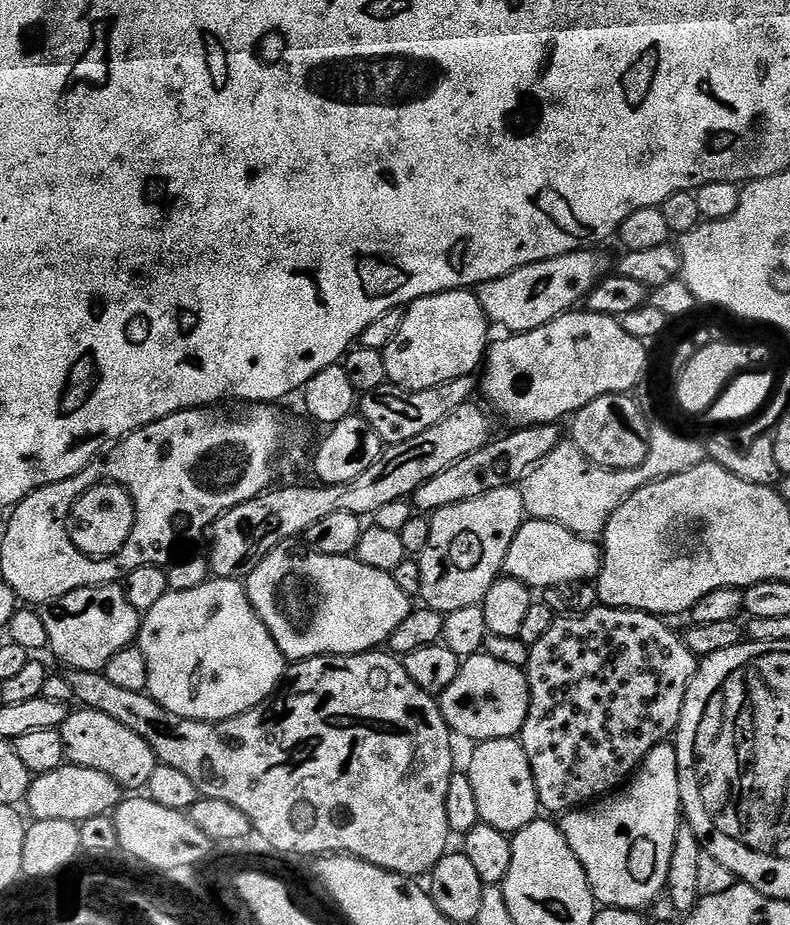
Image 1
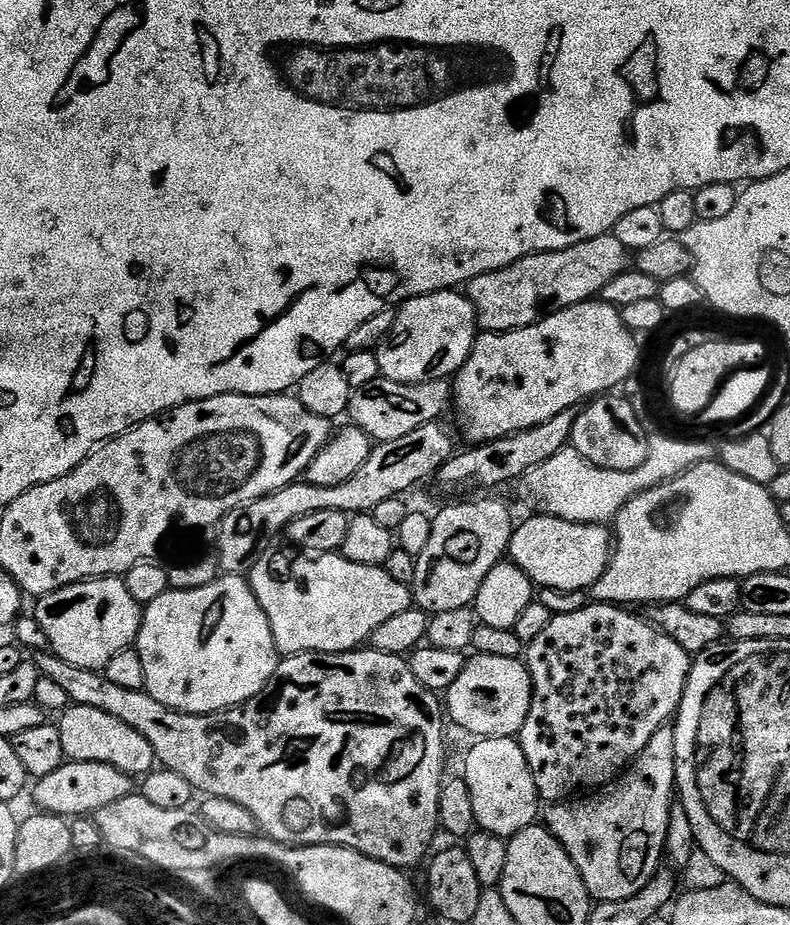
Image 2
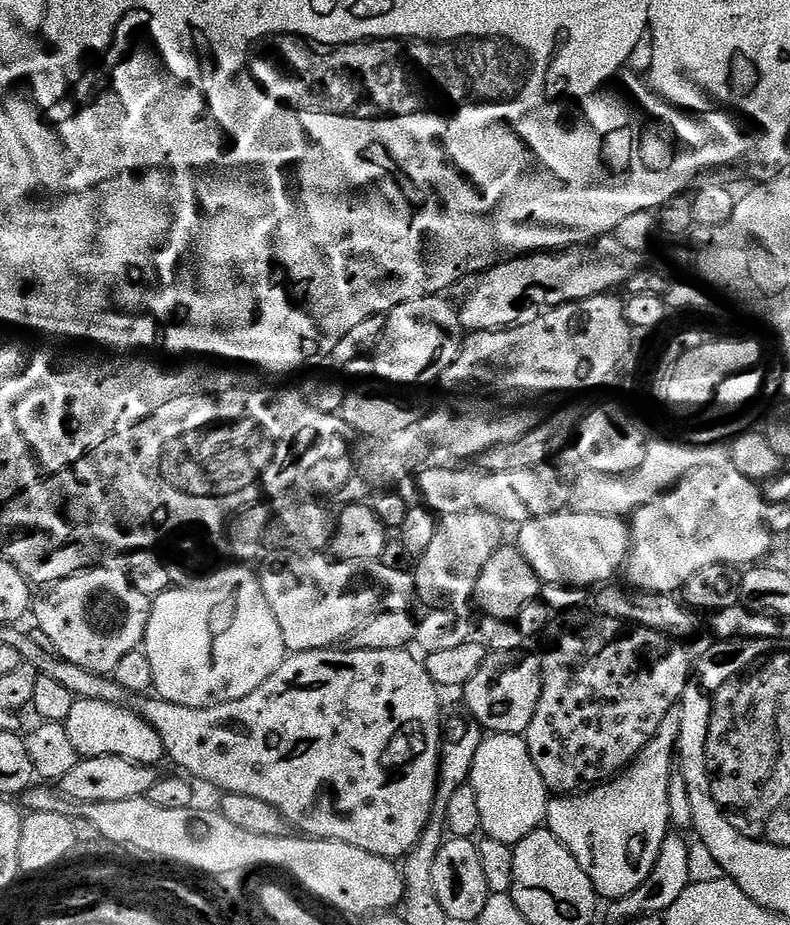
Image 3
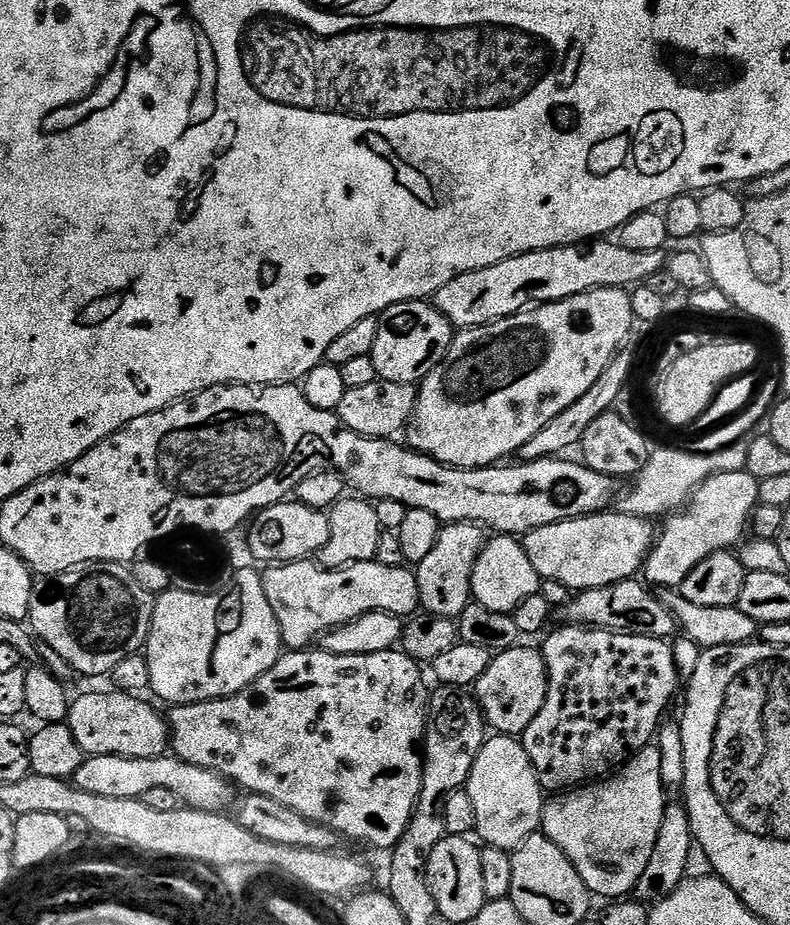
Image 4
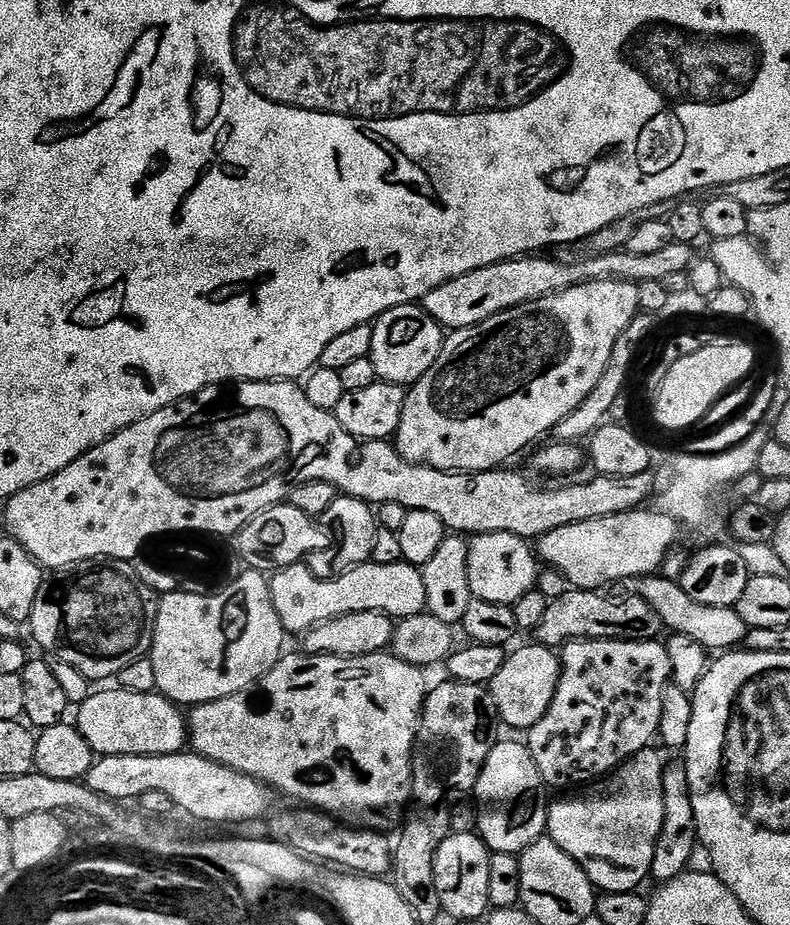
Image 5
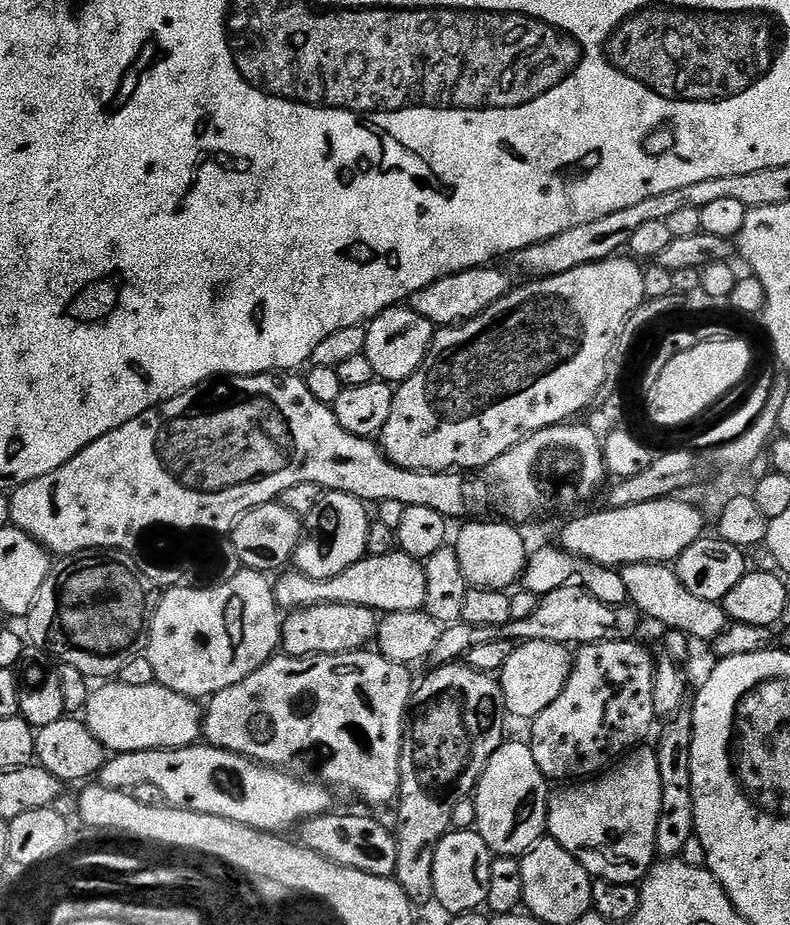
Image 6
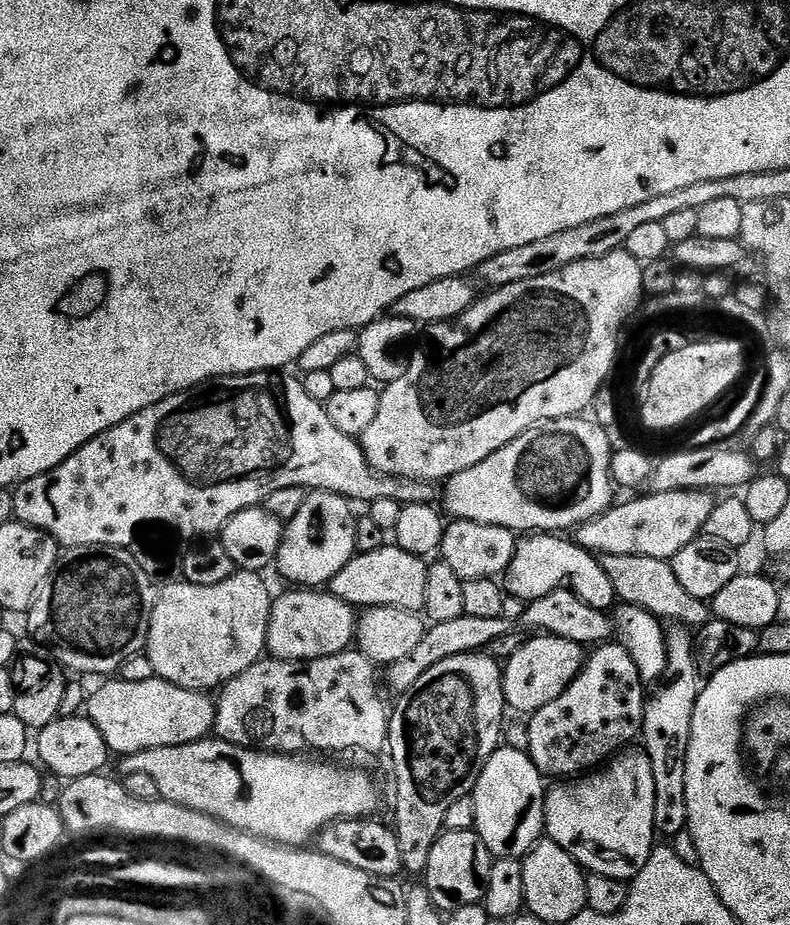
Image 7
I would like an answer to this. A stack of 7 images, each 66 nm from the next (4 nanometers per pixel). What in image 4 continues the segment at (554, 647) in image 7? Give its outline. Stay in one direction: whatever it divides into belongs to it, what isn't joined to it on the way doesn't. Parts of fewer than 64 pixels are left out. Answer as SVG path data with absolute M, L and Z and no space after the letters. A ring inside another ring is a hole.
M517 646L497 652L490 666L474 686L474 695L484 712L489 729L505 736L519 737L538 718L542 702L546 702L548 689L548 667L543 651Z

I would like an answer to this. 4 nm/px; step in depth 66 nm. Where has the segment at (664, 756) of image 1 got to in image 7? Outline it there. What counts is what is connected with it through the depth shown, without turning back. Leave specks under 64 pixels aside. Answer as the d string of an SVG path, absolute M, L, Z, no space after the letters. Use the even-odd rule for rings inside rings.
M624 750L607 766L595 774L560 782L557 788L549 787L544 798L544 827L547 839L566 850L588 872L606 874L610 878L631 882L646 866L653 848L658 844L654 826L654 774L650 770L650 758L643 750Z

